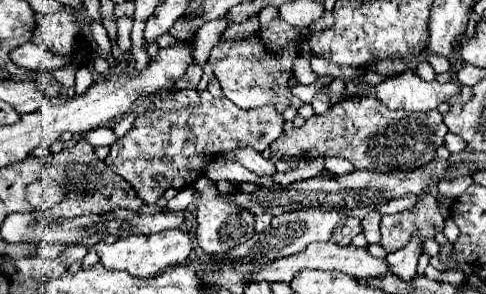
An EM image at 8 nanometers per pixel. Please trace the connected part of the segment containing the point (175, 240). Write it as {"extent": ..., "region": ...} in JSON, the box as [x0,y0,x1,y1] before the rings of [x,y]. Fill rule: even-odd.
{"extent":[94,229,192,277],"region":[[[170,229],[170,231],[158,233],[158,235],[129,235],[122,237],[120,241],[116,241],[112,245],[98,243],[98,245],[94,245],[94,249],[100,255],[100,263],[108,271],[126,271],[126,273],[132,273],[134,277],[154,277],[162,269],[180,265],[188,259],[188,255],[192,251],[192,235],[182,229]]]}

